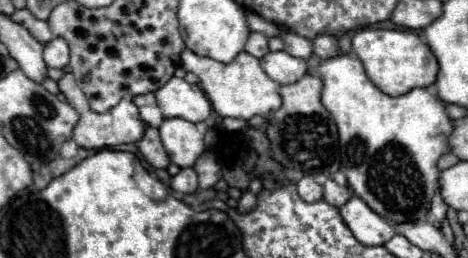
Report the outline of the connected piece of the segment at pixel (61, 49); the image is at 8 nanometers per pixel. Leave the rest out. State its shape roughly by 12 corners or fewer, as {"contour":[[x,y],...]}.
{"contour":[[54,38],[44,46],[50,68],[66,68],[68,44]]}

